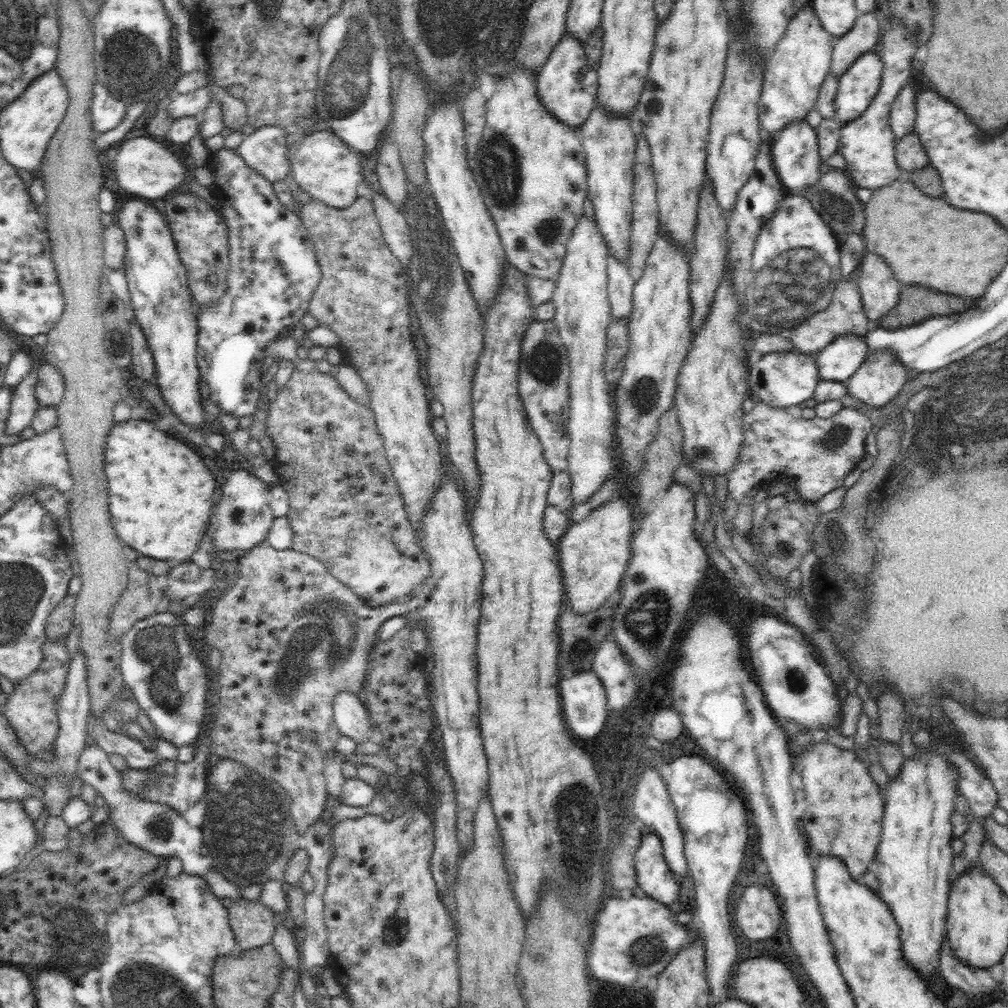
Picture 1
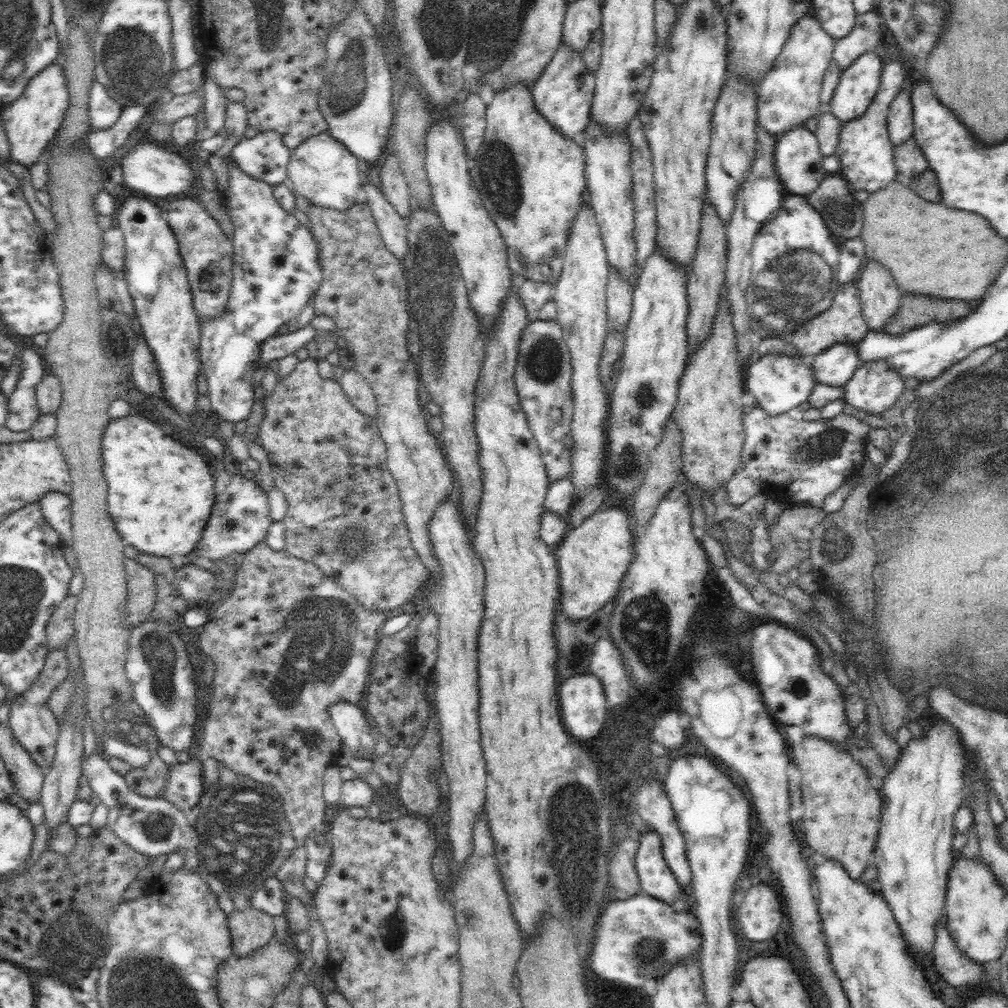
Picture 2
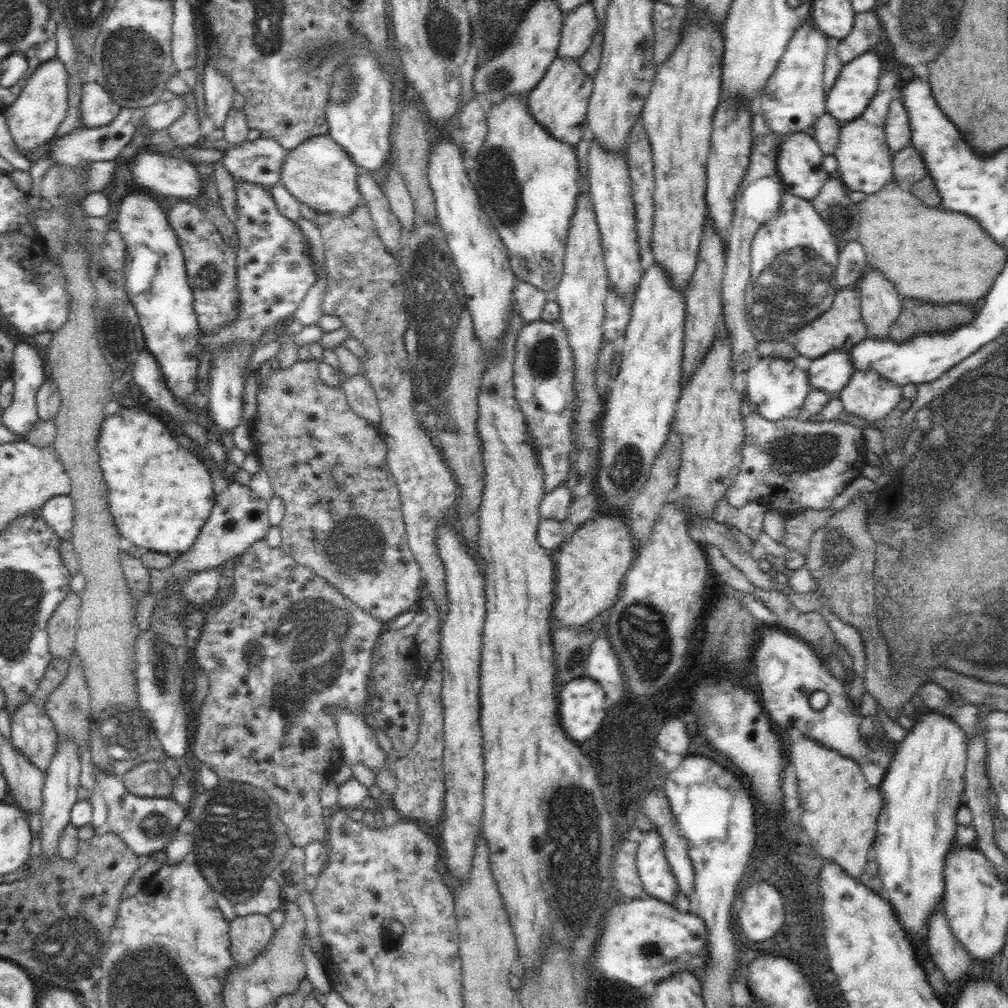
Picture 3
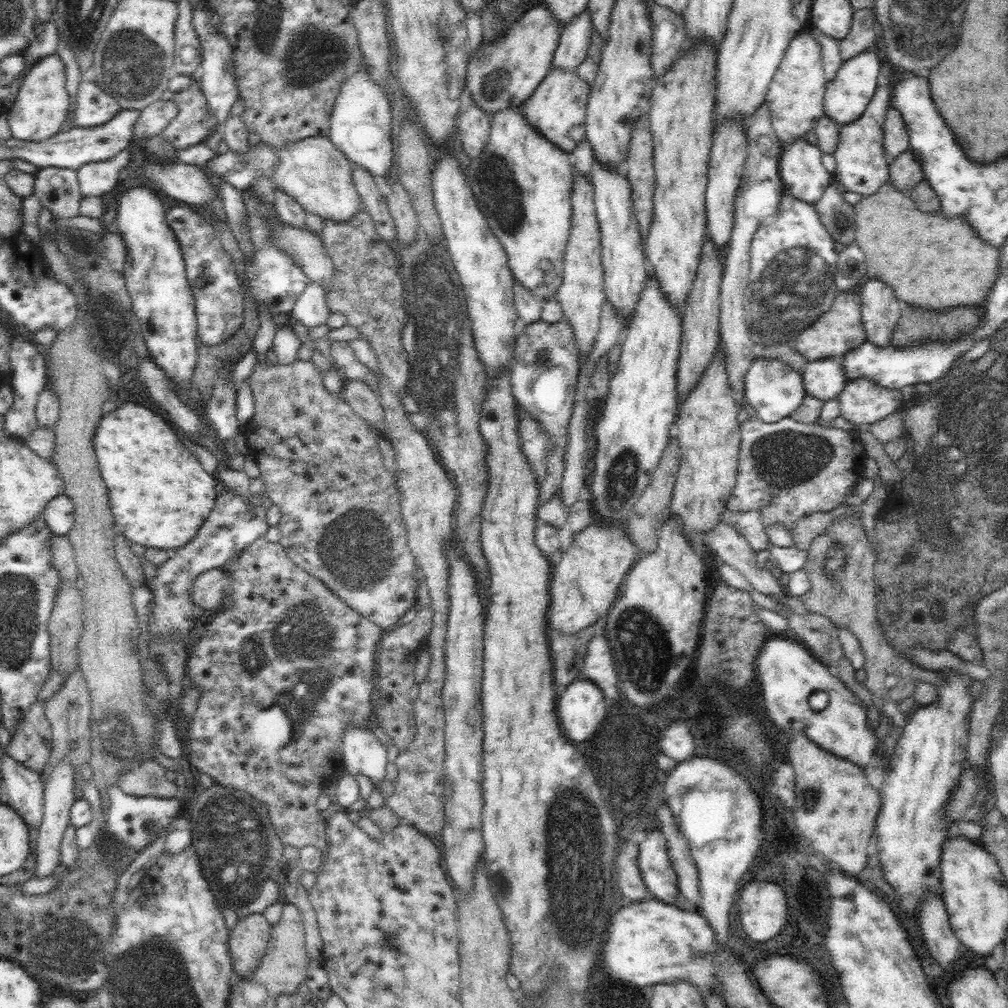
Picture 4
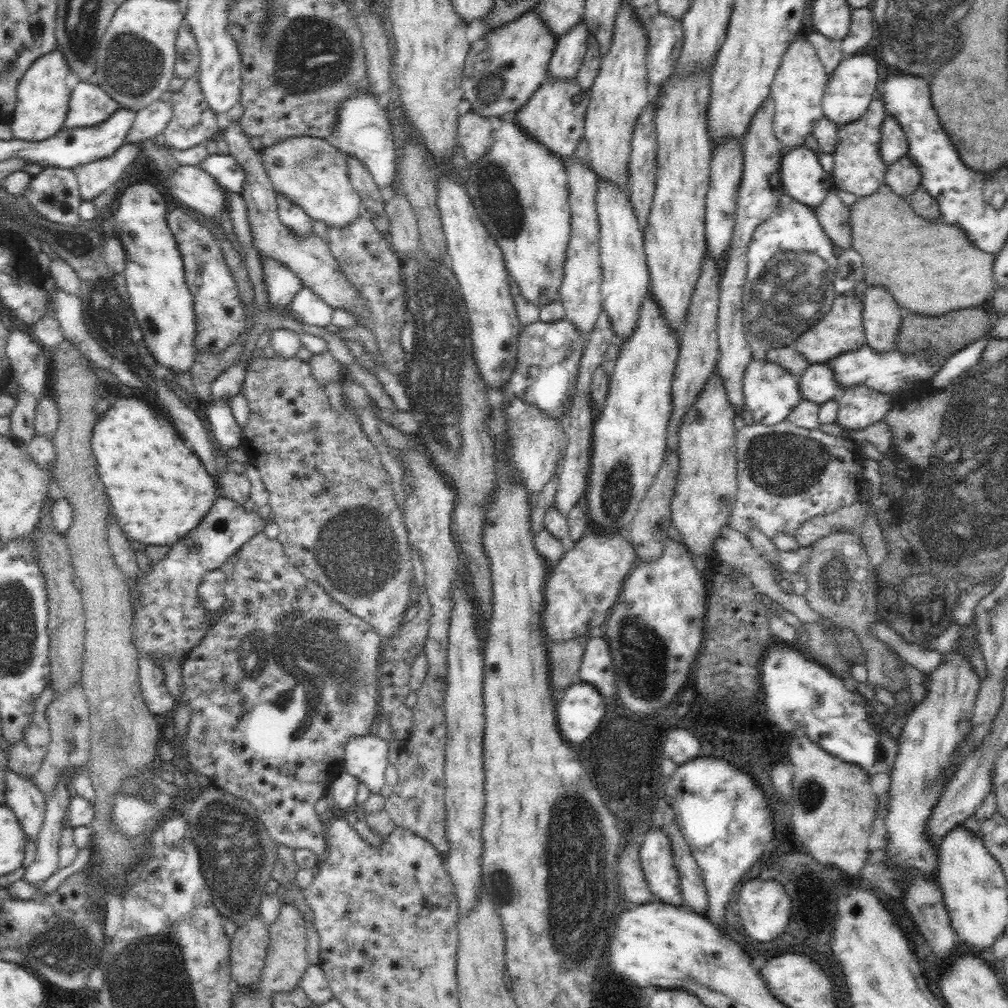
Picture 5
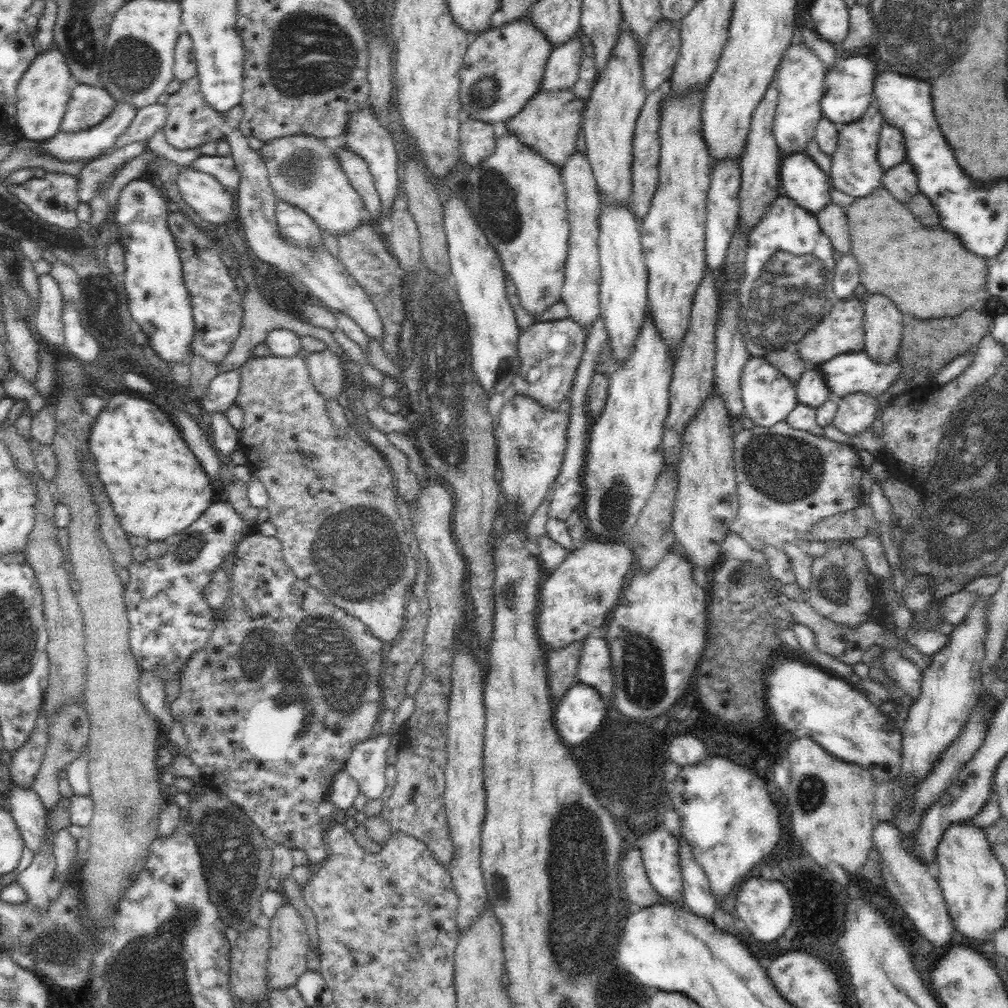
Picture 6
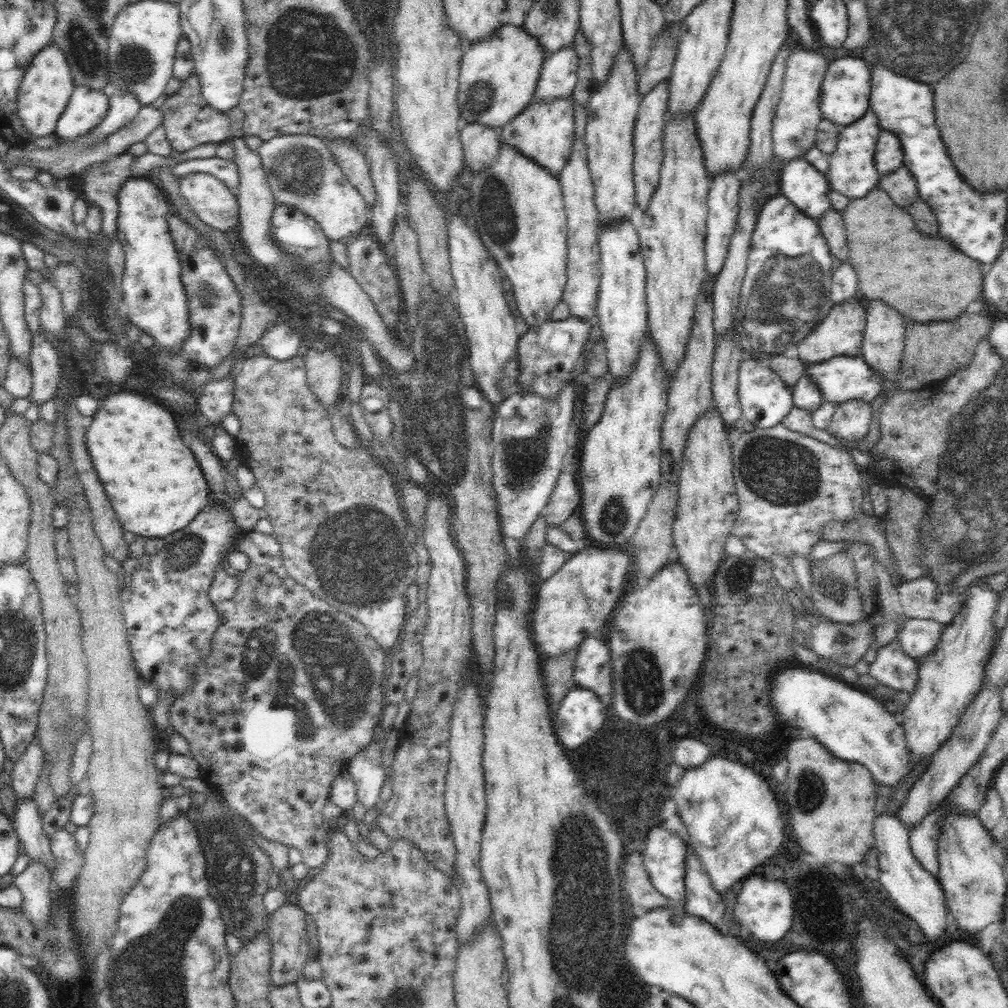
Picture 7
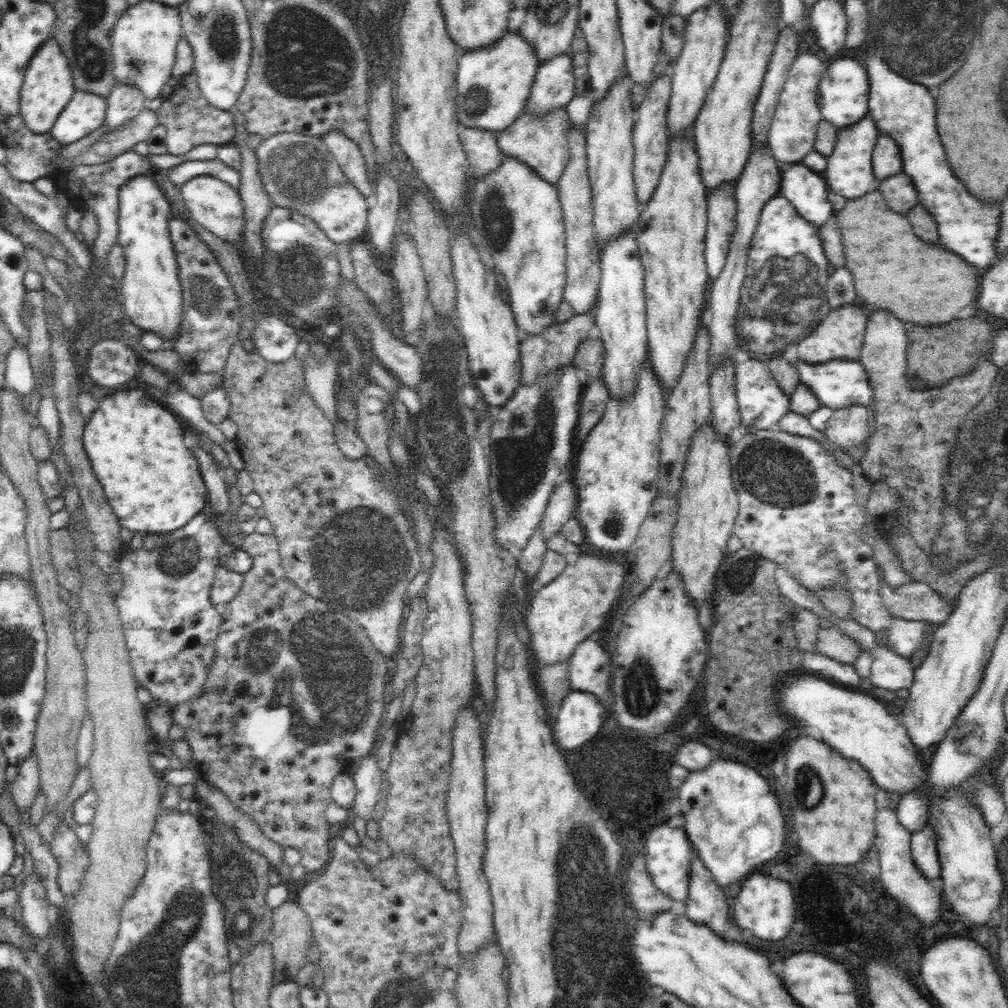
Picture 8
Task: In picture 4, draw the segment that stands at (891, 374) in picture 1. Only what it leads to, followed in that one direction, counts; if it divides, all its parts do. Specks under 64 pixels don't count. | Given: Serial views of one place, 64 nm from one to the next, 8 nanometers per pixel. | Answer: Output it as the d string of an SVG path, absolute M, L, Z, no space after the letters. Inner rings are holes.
M863 376L848 380L837 400L842 418L866 427L898 412L904 405L899 390L884 388Z

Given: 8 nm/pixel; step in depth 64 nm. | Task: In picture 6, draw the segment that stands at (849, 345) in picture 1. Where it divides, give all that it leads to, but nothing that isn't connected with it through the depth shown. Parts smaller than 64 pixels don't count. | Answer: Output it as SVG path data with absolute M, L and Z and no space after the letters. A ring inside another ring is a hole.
M807 365L800 380L795 383L795 389L798 403L806 404L814 409L822 406L833 394L827 387L826 379L823 378L819 365Z

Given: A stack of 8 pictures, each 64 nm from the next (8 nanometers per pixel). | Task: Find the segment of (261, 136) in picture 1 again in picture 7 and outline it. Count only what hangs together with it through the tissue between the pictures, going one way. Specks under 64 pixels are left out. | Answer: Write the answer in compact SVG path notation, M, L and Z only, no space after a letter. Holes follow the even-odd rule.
M218 156L186 160L172 168L176 178L183 178L192 172L208 173L221 180L237 196L239 190L239 172L234 160L226 160Z

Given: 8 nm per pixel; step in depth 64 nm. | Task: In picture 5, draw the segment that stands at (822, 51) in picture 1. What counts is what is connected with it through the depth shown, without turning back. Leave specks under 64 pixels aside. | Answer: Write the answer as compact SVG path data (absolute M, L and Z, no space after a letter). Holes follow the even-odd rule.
M796 35L783 54L770 91L775 102L773 129L785 150L802 146L806 138L813 134L815 124L823 117L822 101L828 79L814 45L806 36Z

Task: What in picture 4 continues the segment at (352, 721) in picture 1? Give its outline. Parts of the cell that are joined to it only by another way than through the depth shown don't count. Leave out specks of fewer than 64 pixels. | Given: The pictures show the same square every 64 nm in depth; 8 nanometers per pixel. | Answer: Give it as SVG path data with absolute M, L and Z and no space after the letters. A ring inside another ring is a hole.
M347 724L342 738L343 762L350 775L366 775L372 783L384 781L387 748L382 746L370 727Z

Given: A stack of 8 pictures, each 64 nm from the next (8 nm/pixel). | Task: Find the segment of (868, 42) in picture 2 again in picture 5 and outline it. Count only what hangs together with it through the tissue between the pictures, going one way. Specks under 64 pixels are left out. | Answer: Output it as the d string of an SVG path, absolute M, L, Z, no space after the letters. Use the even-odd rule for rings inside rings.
M871 7L851 9L851 23L849 33L843 38L838 46L846 54L854 54L860 48L864 48L876 32L876 21L874 20Z

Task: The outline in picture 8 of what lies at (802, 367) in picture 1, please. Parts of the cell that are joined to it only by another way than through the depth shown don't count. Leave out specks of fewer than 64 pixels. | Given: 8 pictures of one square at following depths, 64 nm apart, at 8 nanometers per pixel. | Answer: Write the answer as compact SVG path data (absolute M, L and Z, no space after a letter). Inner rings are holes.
M741 358L739 363L735 364L735 389L741 422L746 427L768 429L776 426L786 412L790 411L790 399L786 396L786 392L779 387L769 366L759 359Z

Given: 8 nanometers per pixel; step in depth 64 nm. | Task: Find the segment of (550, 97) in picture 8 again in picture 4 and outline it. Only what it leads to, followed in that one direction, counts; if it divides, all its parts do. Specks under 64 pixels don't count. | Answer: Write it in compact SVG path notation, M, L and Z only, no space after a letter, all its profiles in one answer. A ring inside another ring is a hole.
M585 10L571 20L571 24L562 26L561 37L555 50L553 66L562 71L576 73L578 66L586 58L591 34L594 32L589 12Z

